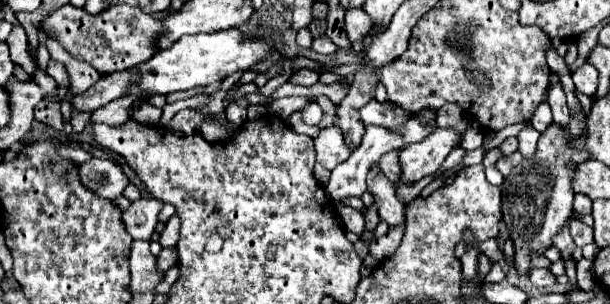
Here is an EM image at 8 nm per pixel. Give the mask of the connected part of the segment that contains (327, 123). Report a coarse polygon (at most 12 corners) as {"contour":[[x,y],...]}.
{"contour":[[319,96],[316,101],[324,111],[324,119],[318,127],[332,126],[336,106],[328,97]]}

